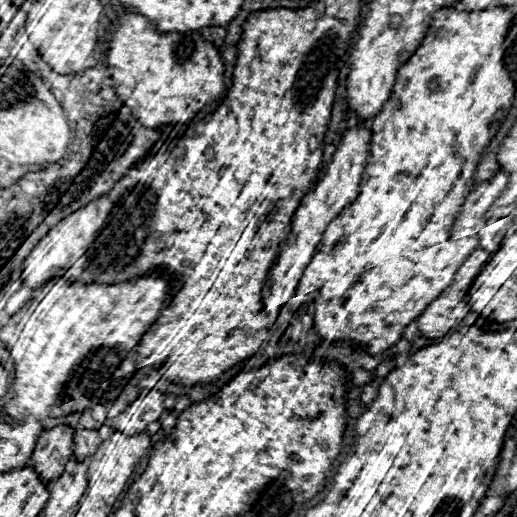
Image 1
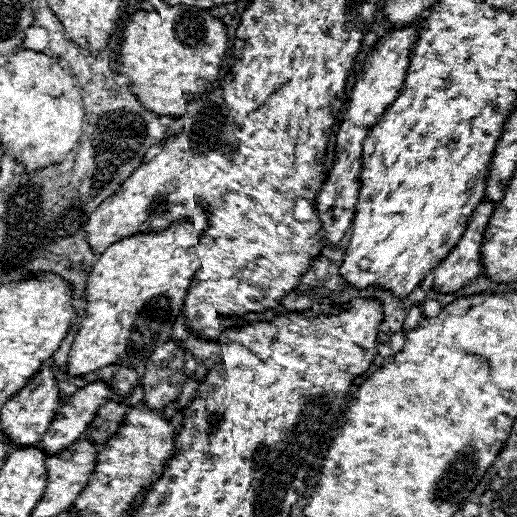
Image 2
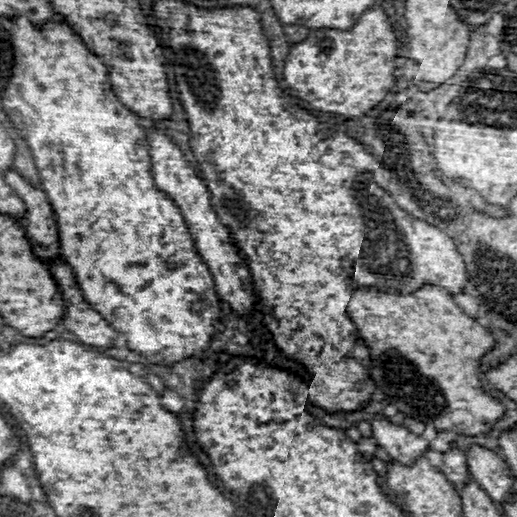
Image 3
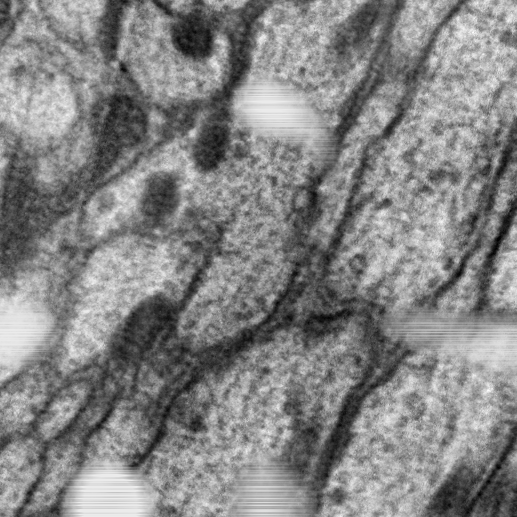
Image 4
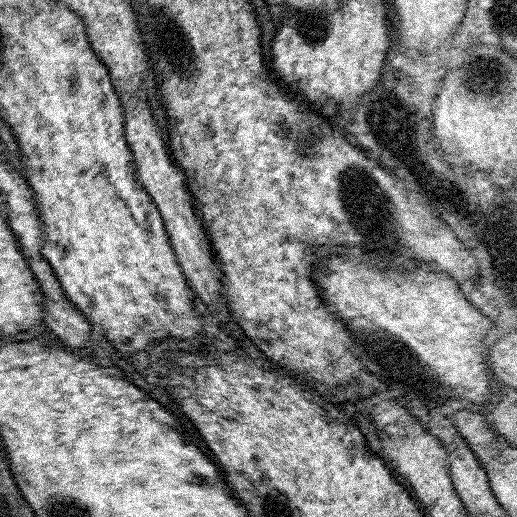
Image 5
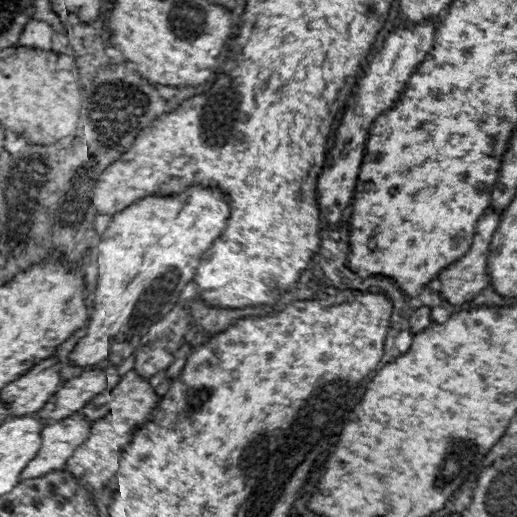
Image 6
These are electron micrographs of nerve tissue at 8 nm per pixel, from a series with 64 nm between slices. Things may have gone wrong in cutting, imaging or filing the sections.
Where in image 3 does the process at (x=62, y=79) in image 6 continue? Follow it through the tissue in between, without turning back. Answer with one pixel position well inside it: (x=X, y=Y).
(x=494, y=129)

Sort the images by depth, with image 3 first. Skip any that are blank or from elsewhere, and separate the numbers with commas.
3, 1, 5, 4, 2, 6

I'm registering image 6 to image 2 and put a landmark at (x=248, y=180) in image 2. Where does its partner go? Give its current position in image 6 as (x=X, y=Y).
(x=256, y=172)

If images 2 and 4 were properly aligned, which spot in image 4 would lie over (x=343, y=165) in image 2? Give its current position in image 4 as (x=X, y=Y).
(x=345, y=159)

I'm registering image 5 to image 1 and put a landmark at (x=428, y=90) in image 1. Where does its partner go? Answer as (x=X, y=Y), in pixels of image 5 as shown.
(x=79, y=93)

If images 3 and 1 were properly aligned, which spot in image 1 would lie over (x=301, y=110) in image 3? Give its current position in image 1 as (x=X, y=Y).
(x=205, y=124)

